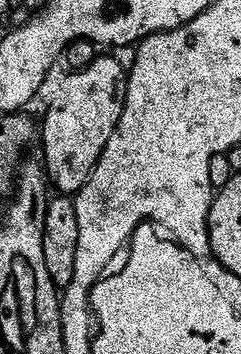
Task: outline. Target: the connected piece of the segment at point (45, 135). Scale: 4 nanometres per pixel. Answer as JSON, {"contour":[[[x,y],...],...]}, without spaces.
{"contour":[[[111,55],[98,56],[92,65],[72,76],[65,85],[65,94],[39,129],[39,145],[45,148],[43,168],[52,188],[61,195],[76,195],[89,182],[125,110],[127,71]]]}

